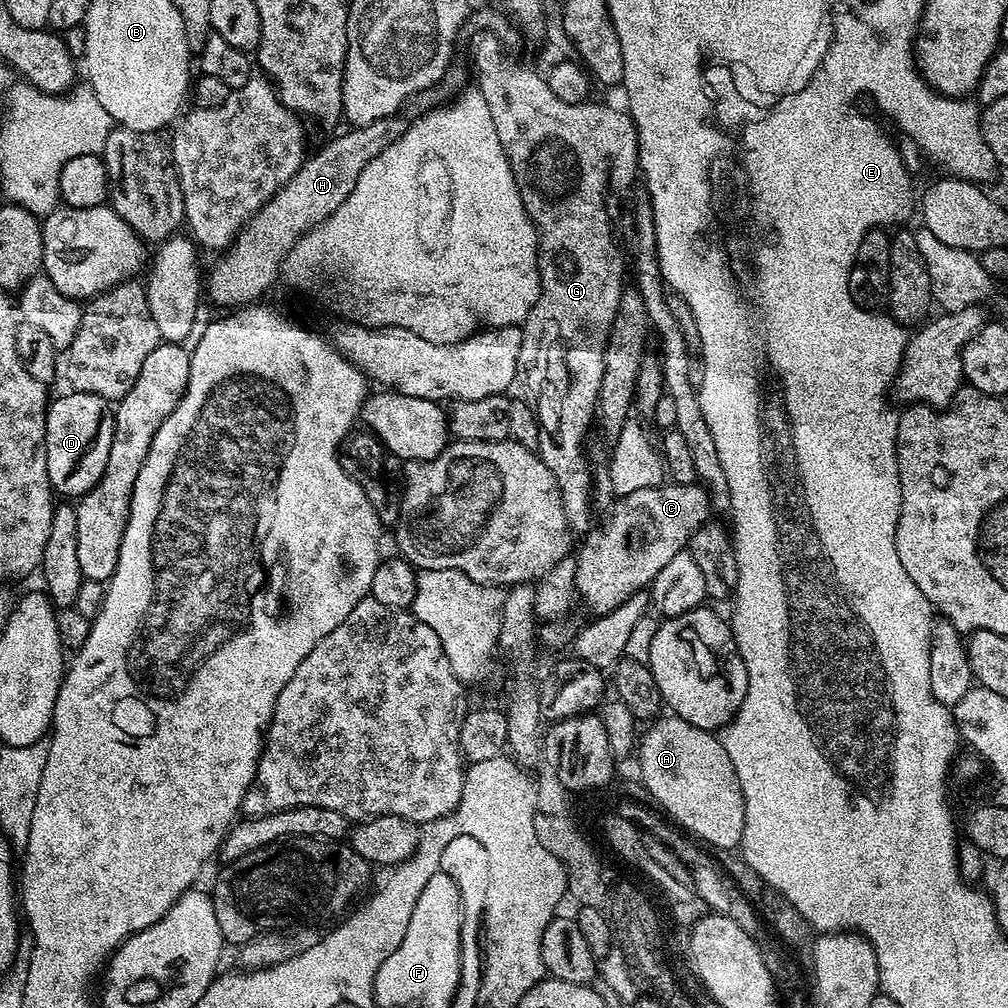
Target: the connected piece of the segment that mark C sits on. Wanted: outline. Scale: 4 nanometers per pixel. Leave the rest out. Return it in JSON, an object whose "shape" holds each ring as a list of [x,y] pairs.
{"shape":[[[659,482],[648,488],[625,491],[622,496],[624,497],[621,500],[619,497],[607,513],[608,521],[601,528],[593,527],[583,537],[584,545],[581,546],[576,561],[577,568],[584,568],[583,592],[588,592],[588,599],[582,602],[583,607],[596,616],[604,616],[614,611],[635,592],[645,591],[658,574],[658,570],[662,570],[662,566],[667,566],[670,558],[674,558],[674,554],[685,551],[688,539],[701,525],[709,523],[710,520],[708,492],[699,482],[694,484]]]}

